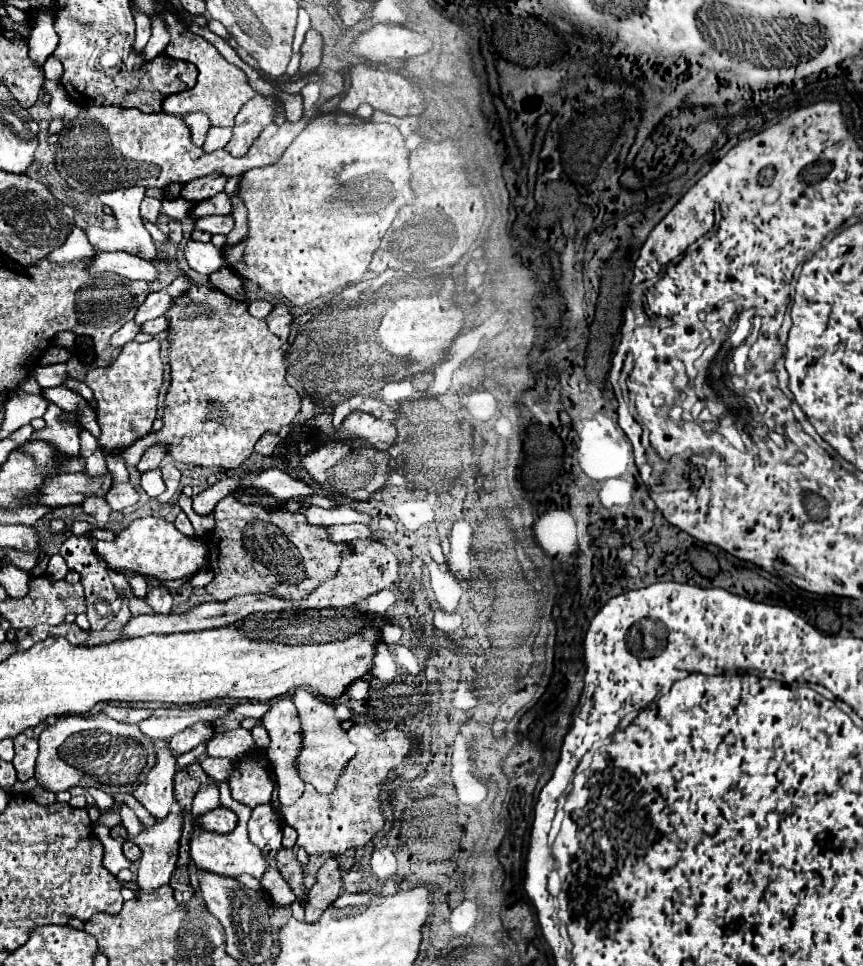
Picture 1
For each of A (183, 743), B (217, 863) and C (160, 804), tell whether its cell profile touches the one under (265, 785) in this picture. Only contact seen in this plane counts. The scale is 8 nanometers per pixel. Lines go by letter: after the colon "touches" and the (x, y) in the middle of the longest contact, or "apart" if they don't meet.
A: apart
B: touches (235, 799)
C: apart

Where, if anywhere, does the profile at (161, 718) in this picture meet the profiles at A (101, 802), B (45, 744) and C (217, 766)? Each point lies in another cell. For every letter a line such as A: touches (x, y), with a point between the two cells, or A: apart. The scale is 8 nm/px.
A: apart
B: touches (143, 733)
C: apart

